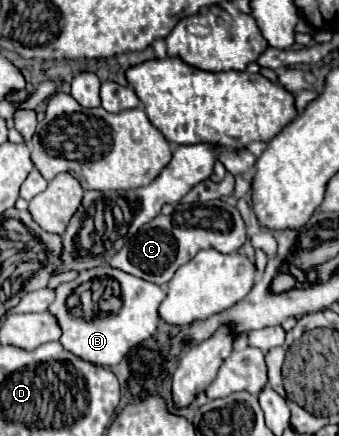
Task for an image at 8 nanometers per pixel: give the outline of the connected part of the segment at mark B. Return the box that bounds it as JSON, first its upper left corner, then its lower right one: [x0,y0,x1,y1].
[47,263,163,366]

